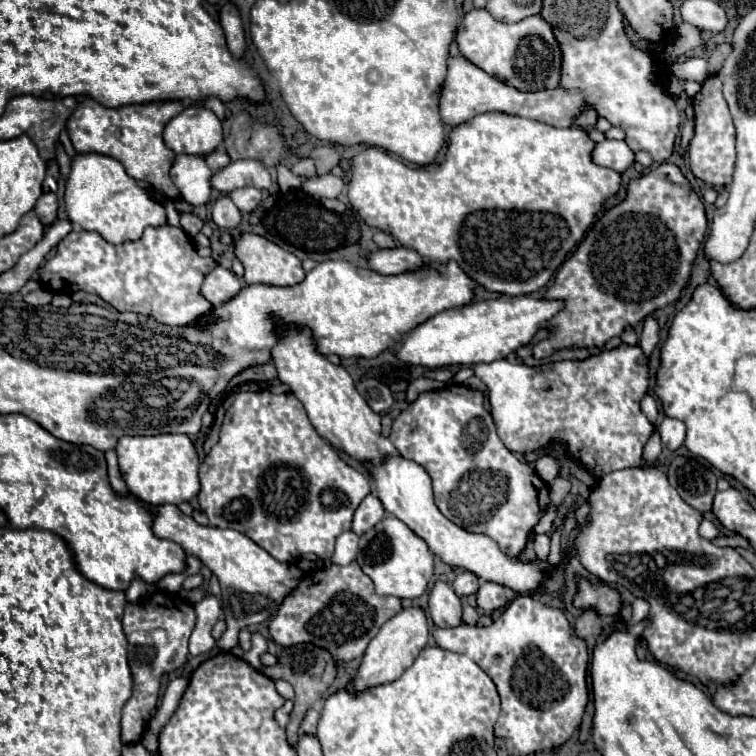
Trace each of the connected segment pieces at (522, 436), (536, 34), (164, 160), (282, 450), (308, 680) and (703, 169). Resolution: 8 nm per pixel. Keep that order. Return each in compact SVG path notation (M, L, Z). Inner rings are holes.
M620 345L612 351L604 351L600 355L588 357L586 361L560 361L540 367L528 365L512 365L506 359L480 363L474 367L476 377L480 377L488 387L490 413L494 417L500 441L514 453L540 451L550 441L560 441L568 447L568 451L578 457L584 467L598 477L626 467L644 467L642 449L650 435L654 433L654 425L640 411L640 399L648 393L650 377L648 377L648 359L642 355L640 347Z
M472 9L460 21L456 41L464 57L520 91L556 89L560 83L560 47L550 25L540 15L508 25L496 21L486 9Z
M86 97L68 119L68 135L78 153L102 153L118 159L126 173L136 181L150 183L162 195L176 199L180 191L170 179L170 167L176 159L176 153L168 149L162 141L162 131L166 121L176 117L184 109L182 101L164 101L164 103L142 103L142 105L124 105L110 109Z
M260 391L260 393L238 393L232 407L226 411L224 421L222 421L222 429L220 429L220 439L218 443L210 449L210 453L206 455L206 459L200 465L200 481L202 481L202 489L198 493L198 503L200 509L206 513L208 521L212 527L220 527L220 529L236 529L242 535L250 537L254 543L258 543L262 549L266 549L274 559L278 561L286 561L292 563L296 561L300 555L304 553L314 553L320 559L330 559L334 553L334 543L336 537L344 531L350 529L352 525L352 517L356 507L360 505L360 501L370 493L370 481L366 479L366 475L362 475L360 471L356 471L354 467L350 467L348 463L344 463L336 451L316 433L316 429L312 427L312 423L308 421L308 415L302 407L302 403L296 399L296 395L292 393L282 393L282 395L274 395L268 391Z
M302 643L302 645L290 647L284 655L280 655L278 663L282 667L282 679L288 681L294 687L294 691L296 691L294 709L290 713L290 723L286 725L288 743L294 747L296 741L298 741L298 727L300 727L308 707L312 707L324 695L324 691L332 685L332 681L336 677L336 667L334 667L334 659L324 649L320 649L320 647L312 645L312 643Z
M710 75L704 83L700 93L692 99L694 119L696 119L696 135L690 141L690 169L692 173L708 185L722 189L730 185L732 171L734 171L734 153L736 153L736 129L732 125L732 117L728 113L726 99L722 95L722 83L716 75Z

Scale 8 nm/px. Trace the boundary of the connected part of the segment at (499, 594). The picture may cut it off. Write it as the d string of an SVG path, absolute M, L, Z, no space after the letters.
M490 581L480 583L476 597L478 597L478 607L484 613L496 613L498 609L502 609L508 603L506 587L502 587L498 583L490 583Z

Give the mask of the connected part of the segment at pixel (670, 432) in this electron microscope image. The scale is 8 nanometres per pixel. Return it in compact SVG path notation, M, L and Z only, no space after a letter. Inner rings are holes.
M664 417L664 421L662 421L662 425L660 425L658 433L660 433L660 439L662 439L664 447L666 447L666 449L670 449L670 451L676 451L678 447L682 447L682 445L684 445L686 425L684 425L682 421L678 421L678 419Z

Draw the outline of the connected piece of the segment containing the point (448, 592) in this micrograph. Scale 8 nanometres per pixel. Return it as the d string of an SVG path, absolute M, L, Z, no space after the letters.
M434 583L428 593L428 613L434 619L436 627L456 627L462 623L460 599L448 583Z

